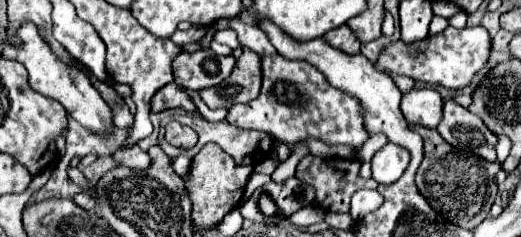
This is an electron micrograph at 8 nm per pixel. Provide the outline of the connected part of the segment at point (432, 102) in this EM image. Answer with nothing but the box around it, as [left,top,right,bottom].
[402,88,444,128]

